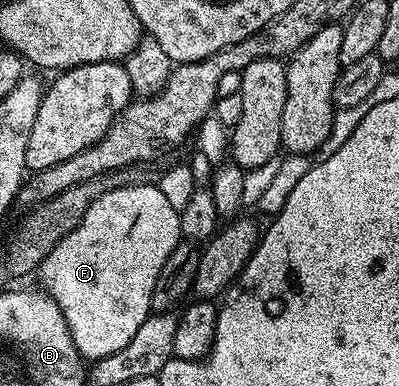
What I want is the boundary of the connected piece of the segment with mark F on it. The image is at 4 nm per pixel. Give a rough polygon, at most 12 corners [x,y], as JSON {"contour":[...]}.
{"contour":[[159,186],[102,193],[40,263],[74,345],[130,345],[181,241]]}

